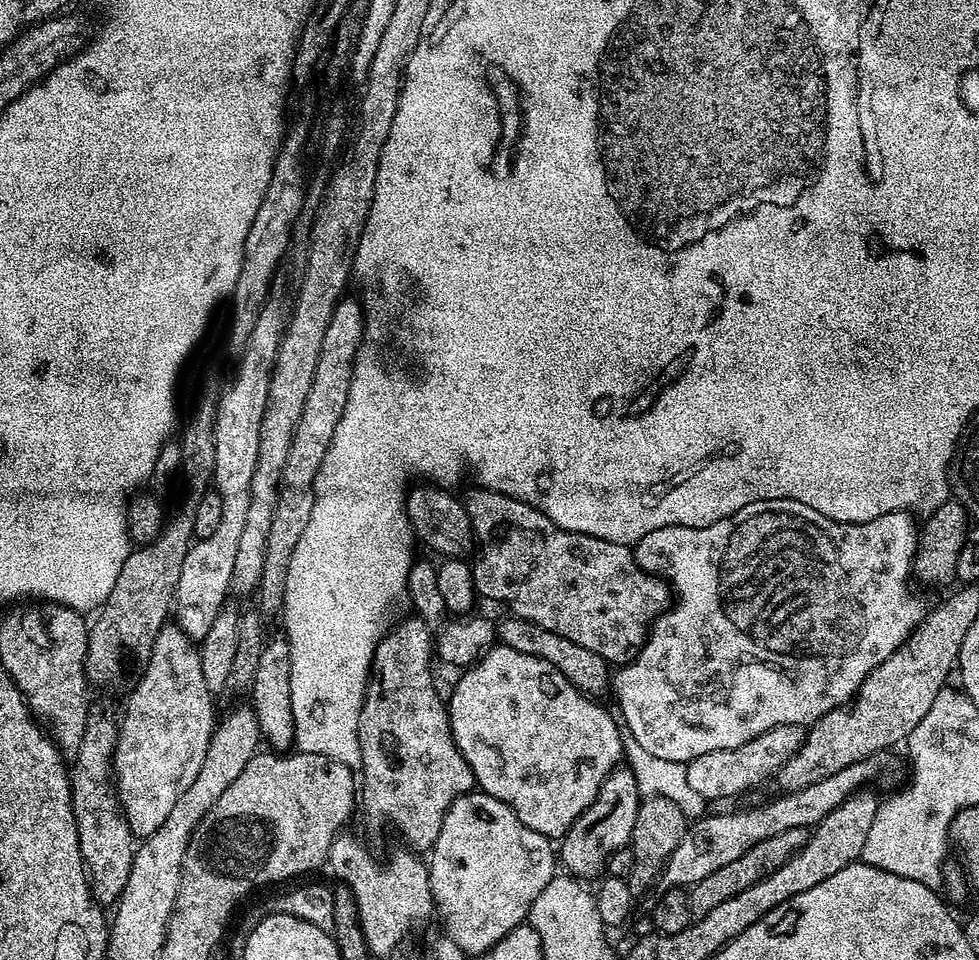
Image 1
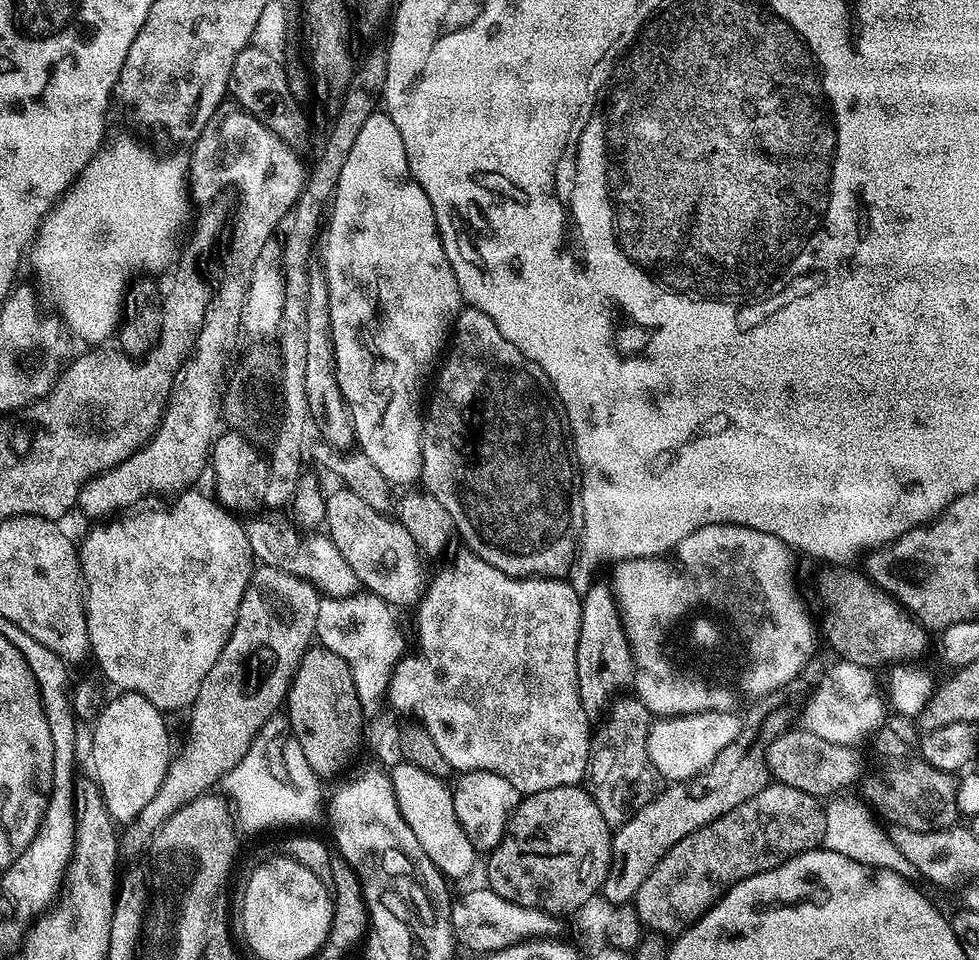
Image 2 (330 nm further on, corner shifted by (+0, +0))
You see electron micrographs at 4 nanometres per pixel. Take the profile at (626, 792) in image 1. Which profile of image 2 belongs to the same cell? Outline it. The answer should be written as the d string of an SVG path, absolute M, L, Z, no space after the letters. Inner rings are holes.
M593 583L583 595L580 603L580 633L578 634L578 690L582 710L596 714L609 707L613 698L619 697L624 687L634 680L632 648L624 633L624 622L620 618L616 599L607 583Z

